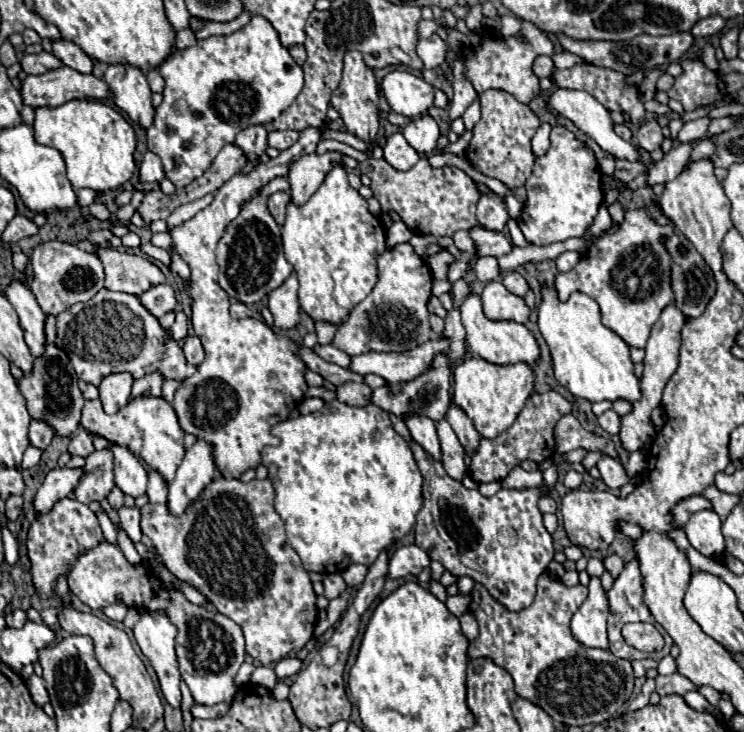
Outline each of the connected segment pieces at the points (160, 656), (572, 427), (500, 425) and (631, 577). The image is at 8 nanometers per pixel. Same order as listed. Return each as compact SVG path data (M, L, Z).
M144 611L142 619L136 623L132 631L134 631L134 639L140 651L148 657L152 669L158 675L160 689L166 701L174 709L180 709L182 705L180 671L178 671L176 653L174 653L176 627L168 621L164 613Z
M564 415L558 421L558 425L554 429L554 437L556 437L556 453L560 453L560 455L568 453L572 449L586 449L586 451L600 451L604 455L618 459L616 443L610 439L604 439L596 433L586 431L574 415Z
M470 355L454 367L454 397L452 401L460 405L468 417L472 417L474 427L486 439L494 439L506 431L524 409L528 397L534 391L534 367L528 363L514 365L494 365L478 355Z
M632 559L632 561L628 561L628 563L624 565L622 573L616 577L612 589L608 591L608 599L610 599L610 617L608 617L608 639L610 639L610 647L608 647L608 649L610 649L616 657L622 657L622 659L654 659L654 661L660 661L662 657L670 655L670 647L672 647L674 641L672 641L664 631L662 631L662 635L664 635L666 645L664 645L664 649L658 651L658 653L642 653L642 651L630 647L630 645L624 641L622 633L620 633L620 629L624 627L624 623L634 623L634 621L646 621L646 623L652 623L652 625L658 627L658 623L656 623L656 619L652 617L648 605L644 603L644 577L642 577L642 573L640 573L640 563L638 563L638 559Z

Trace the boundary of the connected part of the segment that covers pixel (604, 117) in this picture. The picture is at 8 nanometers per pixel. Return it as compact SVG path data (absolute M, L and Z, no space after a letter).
M558 89L556 93L550 95L550 107L552 107L556 113L568 117L580 131L584 131L588 137L592 137L592 139L600 145L600 149L606 151L606 153L610 153L612 157L624 159L624 161L640 161L640 159L642 159L642 157L640 157L640 151L638 151L638 147L636 147L634 143L624 141L620 135L616 135L616 131L614 131L614 121L612 121L610 113L608 113L608 109L606 109L604 105L600 105L600 103L598 103L592 95L588 95L586 91Z

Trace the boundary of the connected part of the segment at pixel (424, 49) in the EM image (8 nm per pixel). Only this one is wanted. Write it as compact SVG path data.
M434 33L432 37L416 43L416 53L424 63L424 69L434 69L444 63L444 41Z

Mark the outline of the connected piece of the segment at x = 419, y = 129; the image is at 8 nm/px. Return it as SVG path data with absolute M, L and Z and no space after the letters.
M424 115L424 117L412 119L406 125L406 129L402 129L402 135L416 149L416 153L430 155L436 149L440 131L438 131L438 123L430 115Z

